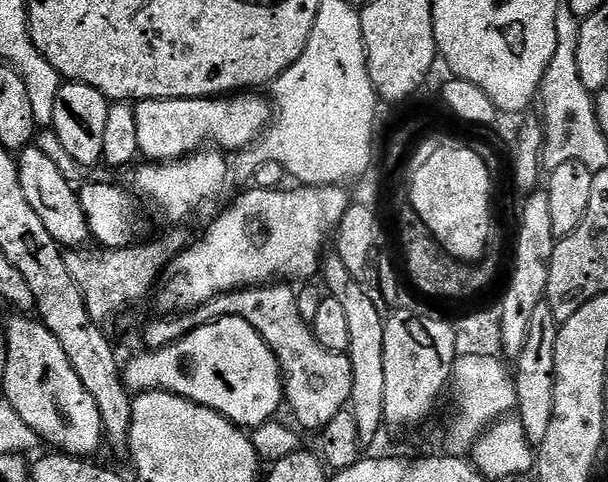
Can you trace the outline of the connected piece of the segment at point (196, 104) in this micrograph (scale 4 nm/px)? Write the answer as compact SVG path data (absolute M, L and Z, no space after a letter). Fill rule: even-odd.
M236 92L231 96L215 98L146 98L135 103L136 124L138 126L138 148L149 162L175 162L196 153L205 144L211 144L221 151L243 152L260 137L272 121L274 109L267 97L259 98L256 92Z

